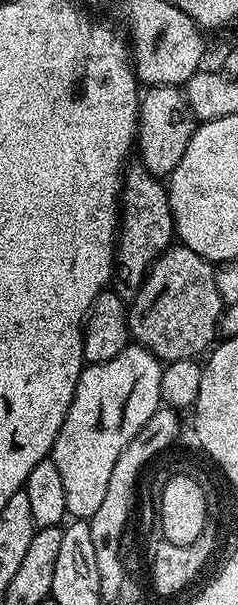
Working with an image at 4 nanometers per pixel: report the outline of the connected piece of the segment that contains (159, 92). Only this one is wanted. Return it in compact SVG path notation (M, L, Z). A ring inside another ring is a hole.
M151 85L141 90L136 149L142 152L141 164L155 177L162 179L174 172L180 159L184 159L184 151L195 128L196 118L188 107L185 92L179 86Z

